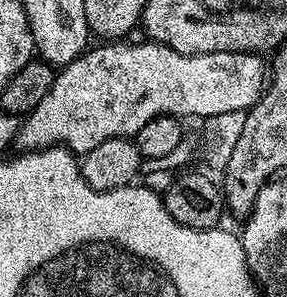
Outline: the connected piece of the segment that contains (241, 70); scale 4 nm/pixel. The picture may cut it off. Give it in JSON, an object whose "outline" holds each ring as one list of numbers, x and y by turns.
{"outline":[[106,41,93,51,87,49,79,59,74,59,67,67,55,74,52,89,48,89,44,101,36,105,29,115,21,120,16,143,22,151,43,151,46,147,64,147,75,156,86,155,100,141,124,139,137,136,148,121,157,115,198,115,199,120,214,114,249,111,255,101,262,96,268,82,268,67,262,64,263,56,248,51,221,51,203,55,176,53,159,43,149,41,130,44,125,41]]}

